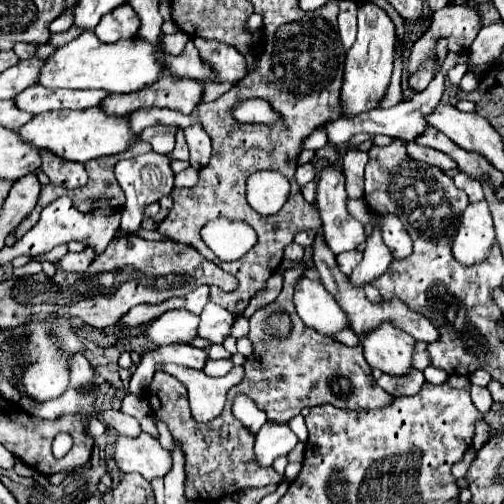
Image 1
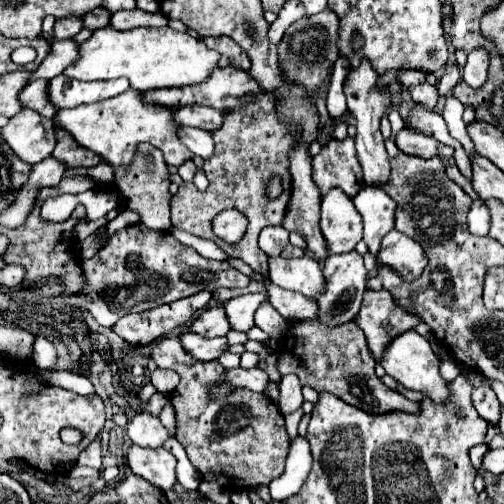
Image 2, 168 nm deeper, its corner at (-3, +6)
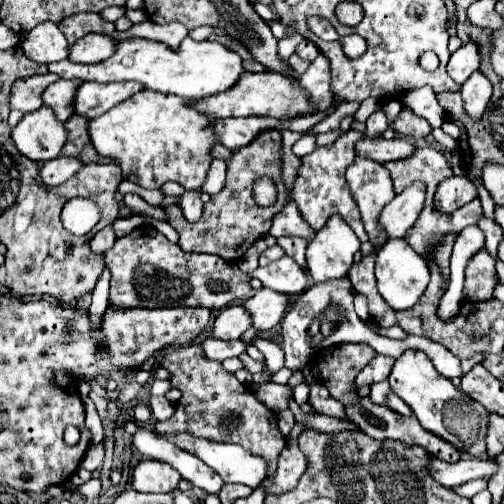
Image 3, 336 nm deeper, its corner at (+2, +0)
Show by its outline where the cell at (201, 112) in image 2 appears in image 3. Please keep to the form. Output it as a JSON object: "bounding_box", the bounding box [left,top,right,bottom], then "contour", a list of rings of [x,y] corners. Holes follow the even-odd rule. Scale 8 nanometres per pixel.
{"bounding_box":[212,114,324,150],"contour":[[[308,114],[292,120],[276,120],[276,118],[218,118],[212,122],[212,130],[218,134],[222,146],[236,150],[248,146],[254,138],[258,138],[266,130],[292,130],[306,132],[316,122],[320,122],[324,114]]]}

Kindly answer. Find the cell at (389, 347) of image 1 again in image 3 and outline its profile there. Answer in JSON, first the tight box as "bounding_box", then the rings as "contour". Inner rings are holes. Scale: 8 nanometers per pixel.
{"bounding_box":[388,350,488,458],"contour":[[[406,350],[394,364],[392,374],[388,378],[392,390],[412,408],[414,416],[418,418],[418,422],[422,424],[424,430],[436,434],[438,438],[446,440],[448,444],[456,446],[460,452],[468,452],[470,456],[478,458],[478,456],[486,456],[486,432],[488,432],[488,410],[478,404],[476,400],[472,400],[468,394],[464,394],[462,390],[458,390],[448,378],[444,378],[430,362],[430,358],[424,352],[418,350]]]}

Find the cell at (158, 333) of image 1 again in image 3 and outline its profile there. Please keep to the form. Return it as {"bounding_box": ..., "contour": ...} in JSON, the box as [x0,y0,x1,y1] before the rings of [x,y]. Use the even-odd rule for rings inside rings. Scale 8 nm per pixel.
{"bounding_box":[212,304,250,340],"contour":[[[232,304],[224,308],[218,318],[214,320],[212,336],[220,340],[234,340],[240,338],[250,328],[250,314],[242,304]]]}

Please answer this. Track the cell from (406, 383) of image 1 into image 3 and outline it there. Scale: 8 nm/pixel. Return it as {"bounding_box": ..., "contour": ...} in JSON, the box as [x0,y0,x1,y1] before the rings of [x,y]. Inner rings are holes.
{"bounding_box":[370,380,412,416],"contour":[[[384,380],[384,382],[378,382],[378,384],[372,384],[370,388],[370,400],[374,404],[382,404],[382,406],[388,406],[390,410],[402,414],[402,416],[410,416],[412,410],[406,406],[406,402],[402,402],[402,398],[398,398],[392,390],[390,390],[390,384]]]}

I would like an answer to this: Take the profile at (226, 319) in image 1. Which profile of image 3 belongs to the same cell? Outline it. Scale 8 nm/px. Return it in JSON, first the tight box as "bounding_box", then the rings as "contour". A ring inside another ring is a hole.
{"bounding_box":[244,288,290,332],"contour":[[[262,288],[252,298],[248,298],[244,302],[244,306],[254,320],[254,328],[264,332],[264,330],[272,330],[274,326],[280,324],[280,320],[284,318],[284,312],[288,308],[288,302],[290,302],[290,296]]]}

